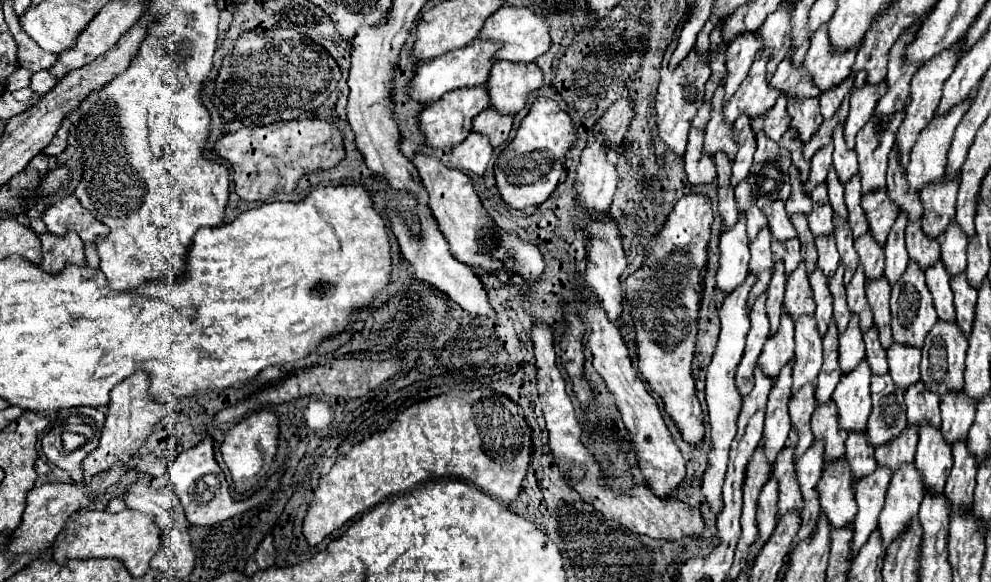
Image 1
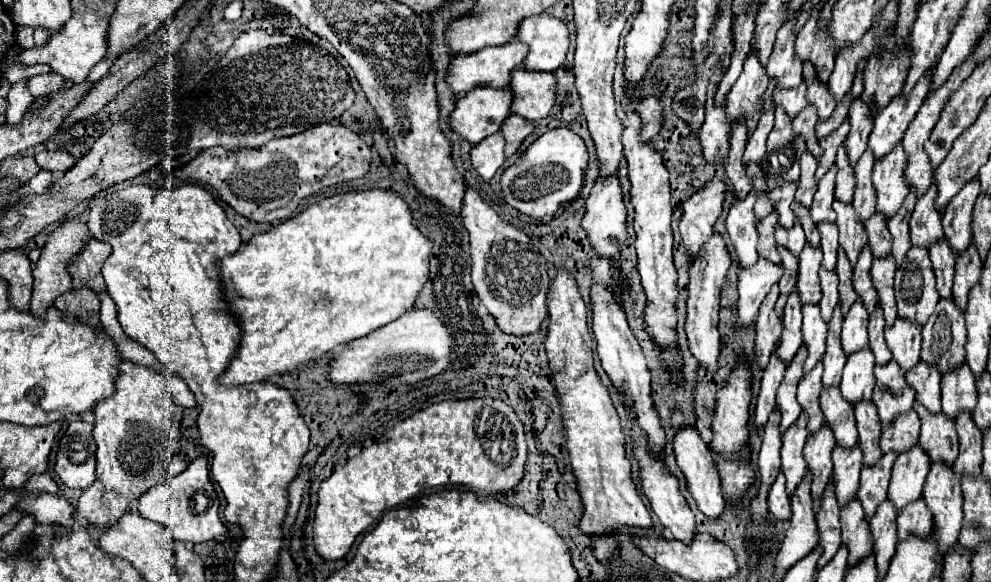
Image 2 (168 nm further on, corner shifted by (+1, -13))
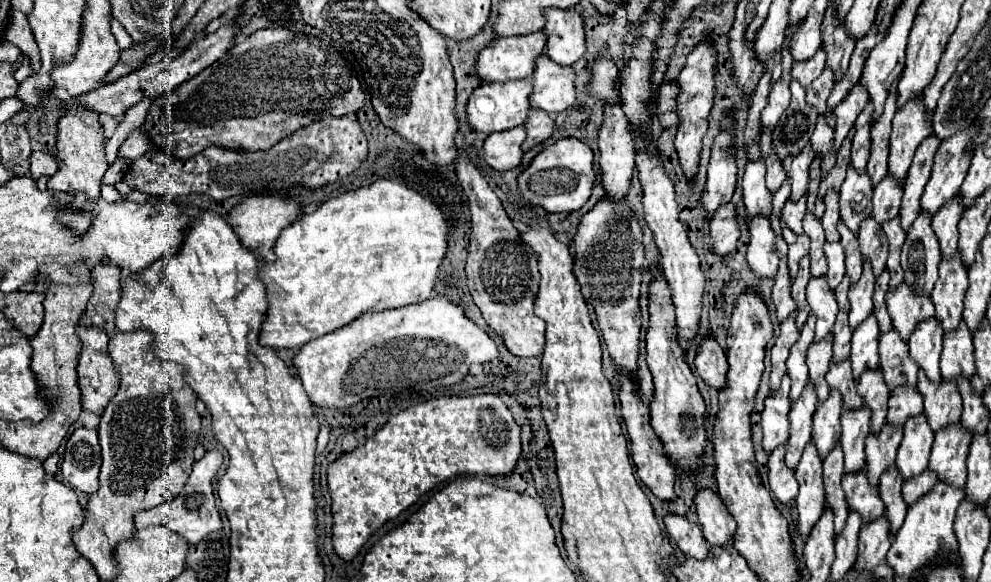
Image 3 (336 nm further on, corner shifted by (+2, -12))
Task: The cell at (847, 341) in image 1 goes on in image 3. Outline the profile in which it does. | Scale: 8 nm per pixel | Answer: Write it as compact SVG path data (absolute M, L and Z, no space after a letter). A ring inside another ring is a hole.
M869 261L863 265L863 275L857 283L849 289L849 301L851 301L851 313L849 313L849 325L855 329L869 313L873 313L873 287L875 287L875 275Z

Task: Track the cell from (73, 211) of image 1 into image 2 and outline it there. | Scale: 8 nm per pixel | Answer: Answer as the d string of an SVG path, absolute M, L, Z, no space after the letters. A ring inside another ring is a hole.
M90 238L84 244L84 248L70 258L68 272L72 276L72 284L82 286L82 282L86 282L96 292L106 290L100 268L106 262L106 258L110 256L110 252L112 252L110 244L100 242L96 238Z

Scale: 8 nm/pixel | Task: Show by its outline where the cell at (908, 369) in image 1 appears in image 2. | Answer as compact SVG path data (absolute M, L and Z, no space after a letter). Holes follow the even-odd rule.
M896 320L894 326L886 328L886 344L892 352L892 360L898 362L904 374L920 362L918 358L920 342L922 342L922 336L918 326L910 326L910 322Z

